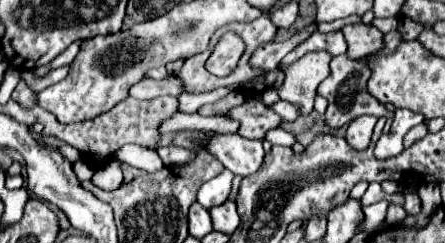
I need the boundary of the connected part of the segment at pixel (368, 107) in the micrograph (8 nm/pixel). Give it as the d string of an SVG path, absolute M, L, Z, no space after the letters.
M337 56L331 62L331 74L329 78L325 78L325 82L319 86L317 94L325 96L329 106L327 106L327 124L331 128L339 128L343 124L349 124L351 120L355 120L361 114L373 114L373 116L385 116L387 110L385 106L381 106L373 96L369 96L367 92L367 80L371 76L371 70L367 68L367 58L359 58L359 60L351 60L347 56Z

